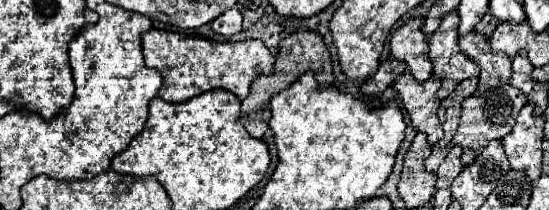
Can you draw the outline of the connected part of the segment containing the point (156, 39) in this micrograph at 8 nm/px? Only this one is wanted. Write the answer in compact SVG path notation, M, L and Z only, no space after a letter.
M149 29L141 35L141 47L147 67L157 69L165 77L165 83L159 89L159 97L167 103L183 103L211 89L225 89L239 99L245 99L251 81L259 75L269 75L275 63L275 57L259 39L239 43L215 43L203 37Z

